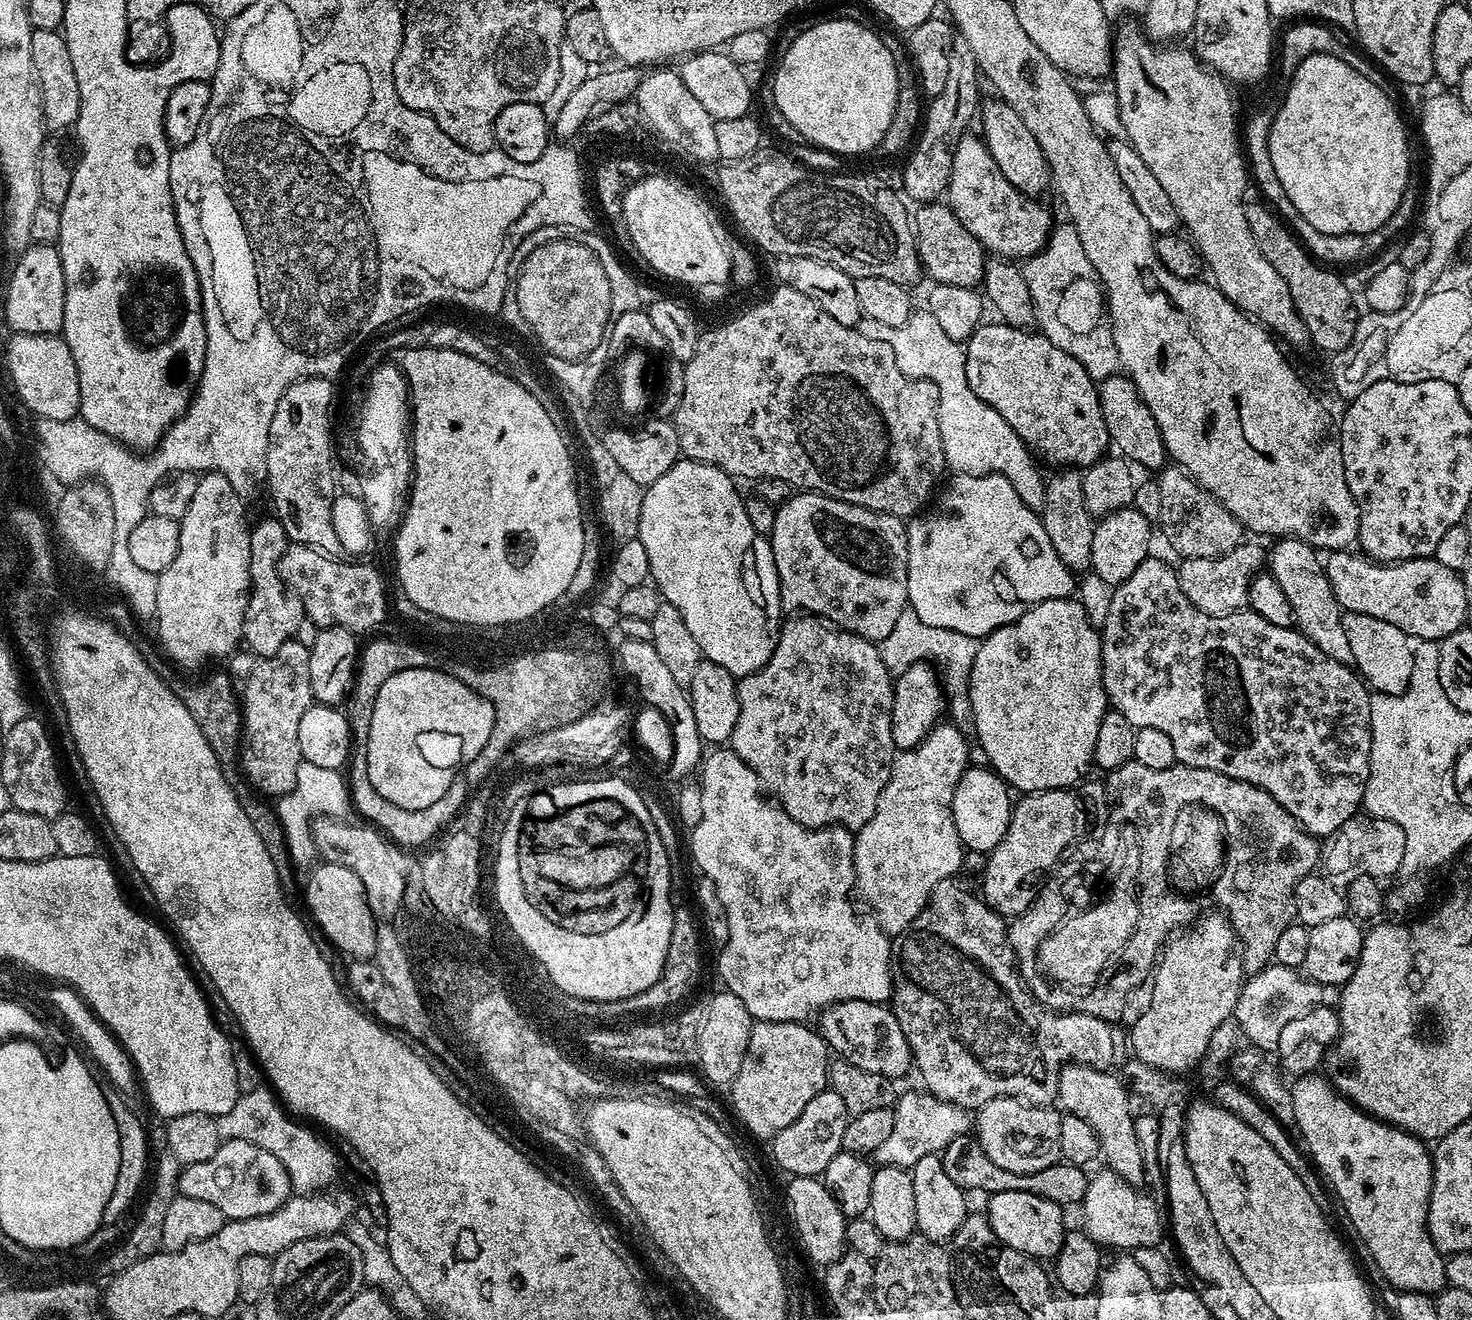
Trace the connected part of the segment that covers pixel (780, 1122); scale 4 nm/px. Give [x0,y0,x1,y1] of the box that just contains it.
[730,1020,830,1142]

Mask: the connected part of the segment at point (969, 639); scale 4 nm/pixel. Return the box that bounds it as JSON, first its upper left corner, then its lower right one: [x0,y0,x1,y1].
[878,606,981,685]

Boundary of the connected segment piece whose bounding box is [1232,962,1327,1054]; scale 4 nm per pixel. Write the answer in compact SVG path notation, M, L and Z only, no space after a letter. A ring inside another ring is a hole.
M1273 962L1260 972L1253 973L1245 981L1240 988L1232 1016L1248 1042L1270 1054L1279 1049L1280 1034L1284 1026L1325 1003L1326 992L1323 985L1312 982L1297 969Z

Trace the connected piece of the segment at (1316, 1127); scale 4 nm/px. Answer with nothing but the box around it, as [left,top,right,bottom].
[1290,1074,1446,1292]

